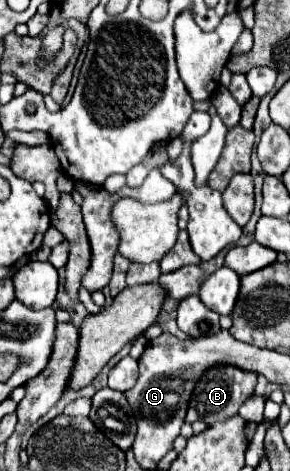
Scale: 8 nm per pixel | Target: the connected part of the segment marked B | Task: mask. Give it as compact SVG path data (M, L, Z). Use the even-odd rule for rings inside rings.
M218 365L208 369L202 377L200 383L196 383L194 391L192 391L192 399L188 403L188 413L186 413L186 421L194 423L194 421L204 421L204 423L214 423L232 415L238 415L240 405L254 393L256 387L256 373L250 371L242 371L238 367L232 365Z

